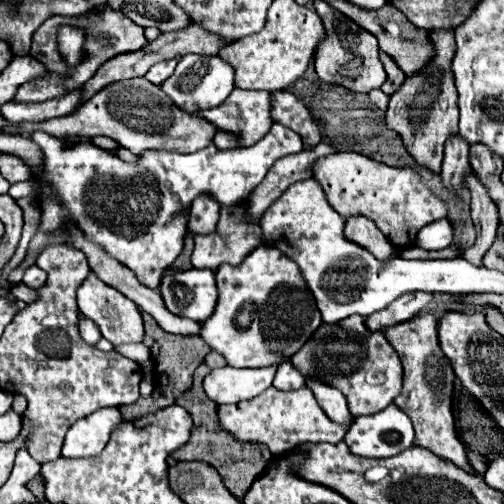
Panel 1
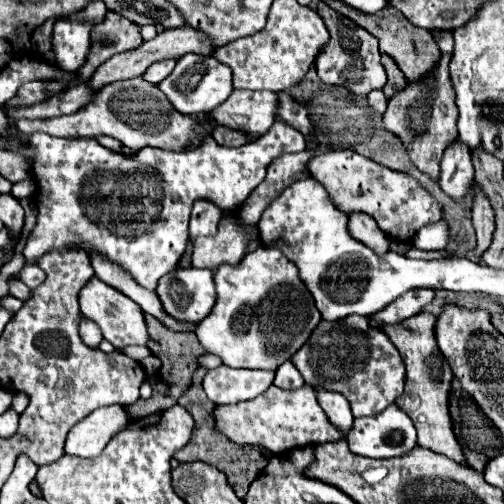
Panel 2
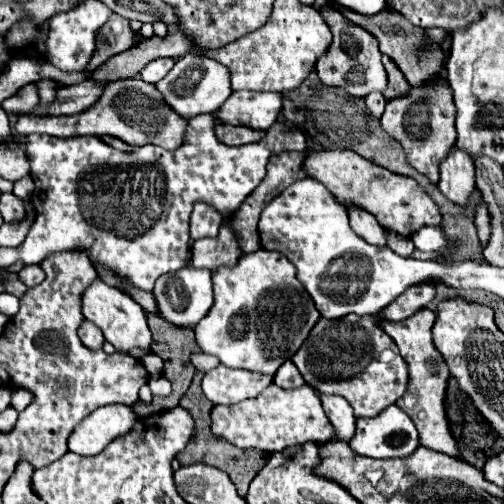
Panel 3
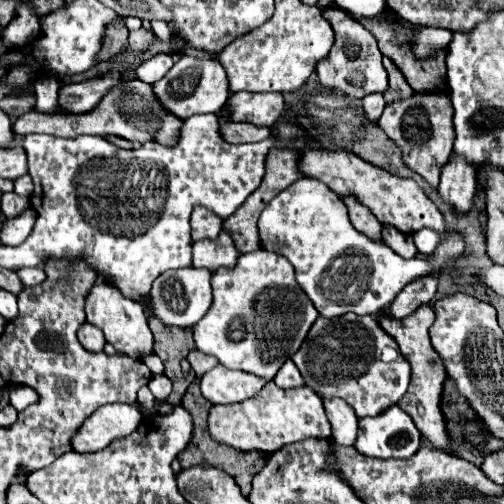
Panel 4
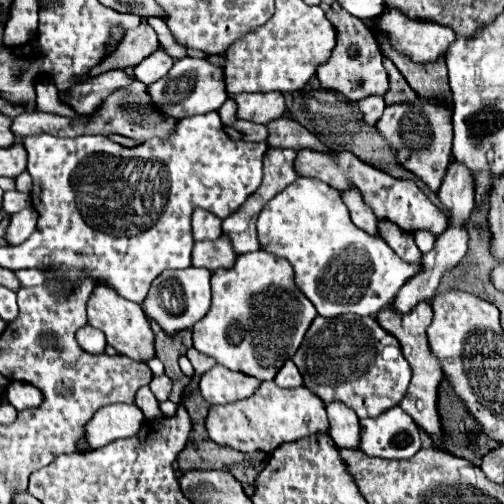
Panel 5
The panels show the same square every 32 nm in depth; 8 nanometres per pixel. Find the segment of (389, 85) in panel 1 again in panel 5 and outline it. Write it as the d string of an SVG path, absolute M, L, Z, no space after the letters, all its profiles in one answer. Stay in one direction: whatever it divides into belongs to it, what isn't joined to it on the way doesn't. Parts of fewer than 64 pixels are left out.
M384 58L384 68L388 72L388 78L390 78L390 90L388 94L384 96L384 102L390 106L390 104L402 104L402 102L412 102L418 98L416 92L412 92L410 84L404 80L404 76L398 72L398 68L392 64L392 60Z

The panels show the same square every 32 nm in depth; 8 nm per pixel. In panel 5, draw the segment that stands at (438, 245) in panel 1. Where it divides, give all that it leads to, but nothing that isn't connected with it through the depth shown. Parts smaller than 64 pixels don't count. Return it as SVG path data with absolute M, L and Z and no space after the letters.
M416 232L414 238L416 238L416 244L418 244L418 248L420 248L422 252L428 252L428 248L432 248L432 244L434 244L434 240L436 240L436 236L430 234L430 232Z

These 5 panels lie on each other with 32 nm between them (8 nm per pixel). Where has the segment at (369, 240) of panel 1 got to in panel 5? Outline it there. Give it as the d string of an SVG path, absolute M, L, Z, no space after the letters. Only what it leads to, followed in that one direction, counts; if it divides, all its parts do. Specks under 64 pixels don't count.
M348 188L348 192L342 192L342 200L348 206L350 216L352 216L352 222L358 228L362 228L368 234L376 234L378 232L374 212L364 204L364 200L362 200L360 192L356 192L356 188Z

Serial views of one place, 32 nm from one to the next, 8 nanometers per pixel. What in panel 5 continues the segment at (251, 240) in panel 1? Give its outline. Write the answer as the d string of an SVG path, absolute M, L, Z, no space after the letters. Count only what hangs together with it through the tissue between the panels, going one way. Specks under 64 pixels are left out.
M222 234L218 240L210 242L196 242L192 250L192 266L202 266L208 268L210 272L218 268L232 268L236 260L236 254L232 252L230 240Z

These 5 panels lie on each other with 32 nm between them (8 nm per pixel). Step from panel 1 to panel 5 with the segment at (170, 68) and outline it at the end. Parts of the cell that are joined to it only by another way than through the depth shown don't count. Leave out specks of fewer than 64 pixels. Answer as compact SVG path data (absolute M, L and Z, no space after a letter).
M156 50L152 56L144 58L138 66L134 66L134 76L144 84L152 84L162 78L172 68L172 64L174 60L164 50Z

